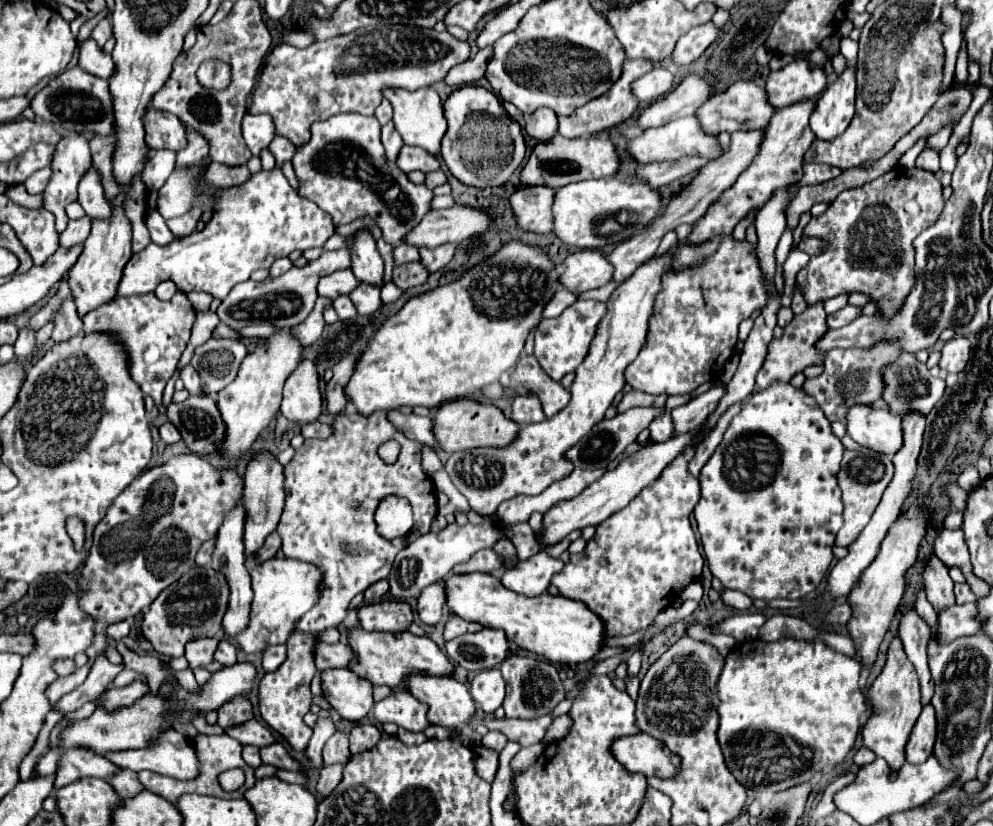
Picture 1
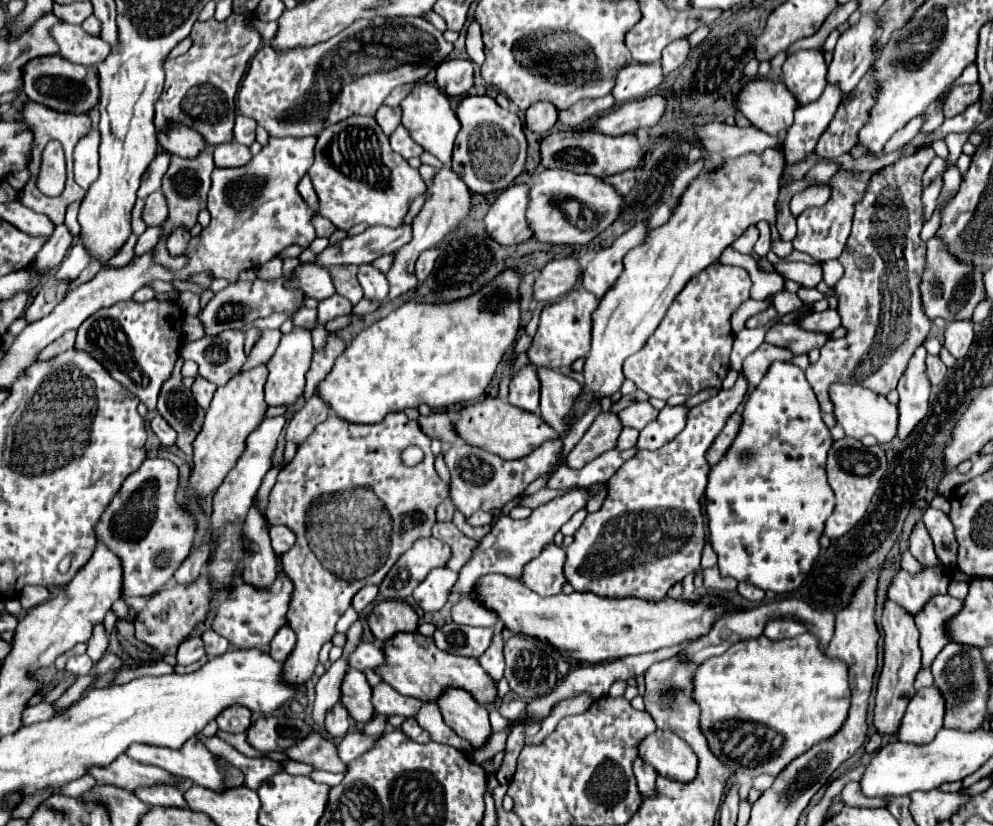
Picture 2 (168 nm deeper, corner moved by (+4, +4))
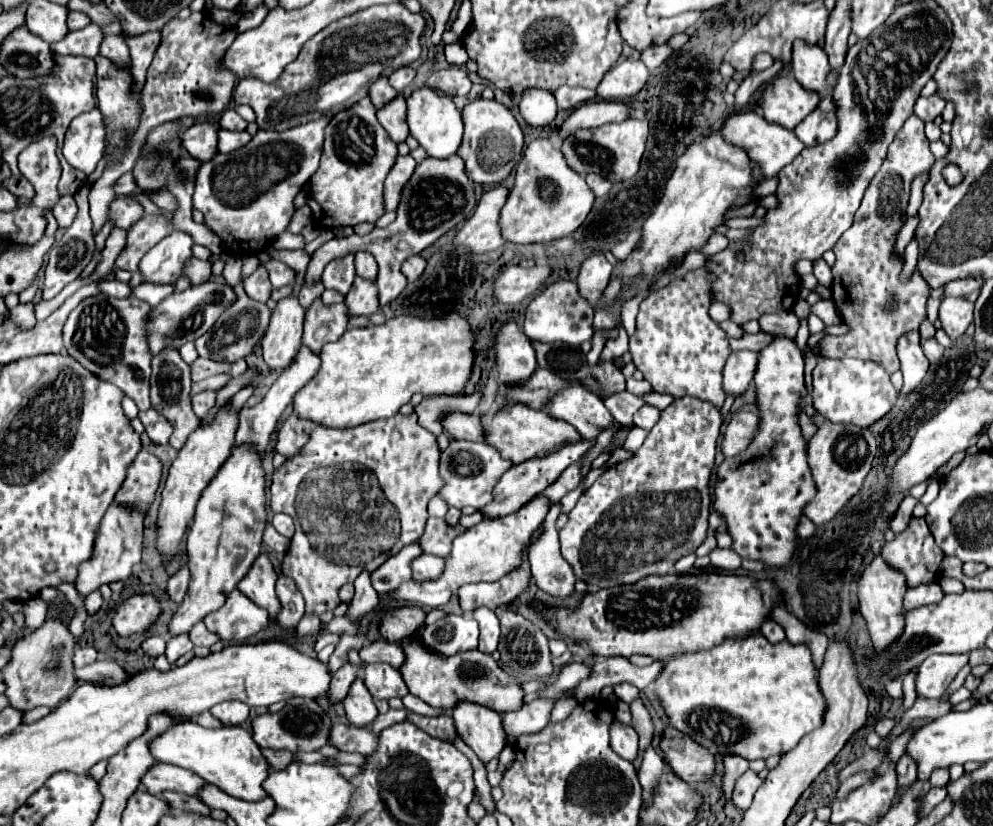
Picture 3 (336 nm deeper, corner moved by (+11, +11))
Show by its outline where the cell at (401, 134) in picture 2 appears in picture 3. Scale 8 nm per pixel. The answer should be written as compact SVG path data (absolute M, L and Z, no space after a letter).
M398 94L392 102L388 102L384 108L378 110L378 122L388 132L388 136L394 142L404 142L408 136L408 124L406 124L406 98Z

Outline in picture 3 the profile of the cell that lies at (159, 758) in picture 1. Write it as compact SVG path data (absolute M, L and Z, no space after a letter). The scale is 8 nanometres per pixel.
M184 722L166 730L156 742L152 742L152 754L160 762L186 768L200 774L208 784L220 786L234 798L258 802L268 796L262 782L270 774L270 764L262 756L260 746L254 742L252 734L242 726L222 726L218 730L206 730L196 722Z

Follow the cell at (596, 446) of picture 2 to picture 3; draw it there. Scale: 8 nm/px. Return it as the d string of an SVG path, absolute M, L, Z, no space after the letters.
M582 440L576 444L568 444L562 446L560 450L556 450L556 454L548 454L548 458L528 458L522 464L512 466L496 484L494 492L492 492L492 502L488 502L484 508L480 508L484 520L492 520L492 518L500 518L500 516L508 516L516 510L520 510L524 504L528 504L534 496L538 496L546 486L550 486L564 468L568 468L570 464L574 464L590 446L594 444L594 440Z

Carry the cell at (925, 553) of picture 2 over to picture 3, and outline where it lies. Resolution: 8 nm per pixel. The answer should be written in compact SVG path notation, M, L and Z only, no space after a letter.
M906 496L906 498L900 502L896 514L890 518L890 528L892 528L896 534L898 534L900 530L904 530L904 526L908 526L916 502L918 502L918 500L914 500L912 496Z

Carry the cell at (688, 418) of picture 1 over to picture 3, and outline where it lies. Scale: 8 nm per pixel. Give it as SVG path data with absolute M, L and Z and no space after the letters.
M642 406L636 414L634 414L634 426L644 428L644 430L652 430L652 426L658 422L660 412L652 406Z

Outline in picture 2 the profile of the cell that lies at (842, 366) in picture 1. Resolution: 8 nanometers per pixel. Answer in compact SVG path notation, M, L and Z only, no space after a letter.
M917 149L911 157L899 159L897 163L883 167L871 177L863 197L855 203L851 235L839 257L845 273L835 287L835 293L839 295L839 313L843 317L843 327L847 327L847 335L827 341L827 345L823 345L821 349L819 361L809 365L805 371L805 377L813 387L817 401L825 413L833 411L833 403L829 399L829 387L833 383L859 383L875 393L887 395L891 389L895 389L899 377L905 373L913 351L927 339L931 321L923 317L923 309L919 305L919 277L923 273L925 253L925 243L921 241L919 233L925 223L921 201L923 173L933 157L933 149Z

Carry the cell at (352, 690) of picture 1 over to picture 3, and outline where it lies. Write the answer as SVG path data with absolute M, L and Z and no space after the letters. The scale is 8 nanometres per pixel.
M360 678L352 684L352 690L344 698L344 708L346 708L346 718L350 720L350 724L358 728L370 726L374 718L378 716L374 700Z

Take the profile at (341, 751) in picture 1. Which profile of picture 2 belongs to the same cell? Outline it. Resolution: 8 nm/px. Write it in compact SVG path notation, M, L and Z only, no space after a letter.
M337 703L329 713L327 713L327 719L325 719L325 731L331 739L339 739L347 733L349 729L349 715L347 715L347 709L343 709L341 703Z

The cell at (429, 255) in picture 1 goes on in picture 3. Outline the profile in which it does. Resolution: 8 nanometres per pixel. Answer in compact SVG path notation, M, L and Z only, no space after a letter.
M412 256L402 264L402 274L408 278L408 282L414 282L424 272L424 266L426 266L426 260L422 256Z

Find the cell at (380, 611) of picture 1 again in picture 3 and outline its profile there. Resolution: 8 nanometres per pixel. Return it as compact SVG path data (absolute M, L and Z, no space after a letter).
M400 606L388 610L380 622L380 634L388 642L400 642L412 634L416 634L426 620L426 612L418 606Z

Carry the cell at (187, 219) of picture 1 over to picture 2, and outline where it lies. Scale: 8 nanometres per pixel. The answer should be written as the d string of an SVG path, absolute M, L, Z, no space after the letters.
M177 227L175 231L171 231L169 237L167 237L167 249L169 249L169 253L173 257L177 257L179 253L183 253L183 249L185 249L185 245L187 245L189 239L191 239L191 235L189 235L189 231L185 227Z

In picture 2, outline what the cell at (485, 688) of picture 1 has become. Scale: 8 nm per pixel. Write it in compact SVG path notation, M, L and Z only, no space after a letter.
M493 637L493 643L487 649L487 653L483 653L483 657L479 657L479 665L485 669L485 673L495 683L501 681L503 669L505 669L505 661L503 661L503 639L501 637Z

